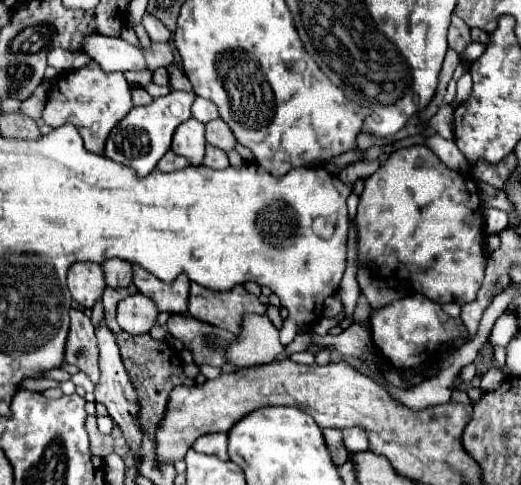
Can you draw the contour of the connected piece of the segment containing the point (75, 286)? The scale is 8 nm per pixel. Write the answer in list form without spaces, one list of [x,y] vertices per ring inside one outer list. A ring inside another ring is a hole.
[[[75,262],[67,274],[67,286],[75,302],[85,308],[93,308],[105,288],[101,266],[95,262]]]

